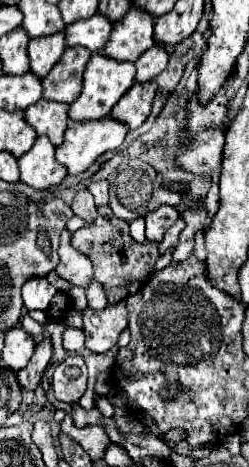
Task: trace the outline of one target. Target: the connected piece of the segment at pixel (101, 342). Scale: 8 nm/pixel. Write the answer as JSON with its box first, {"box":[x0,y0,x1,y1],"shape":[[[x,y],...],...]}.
{"box":[83,302,127,352],"shape":[[[127,302],[109,304],[103,310],[85,308],[83,310],[83,332],[85,348],[91,352],[107,352],[117,344],[119,334],[127,328]]]}

